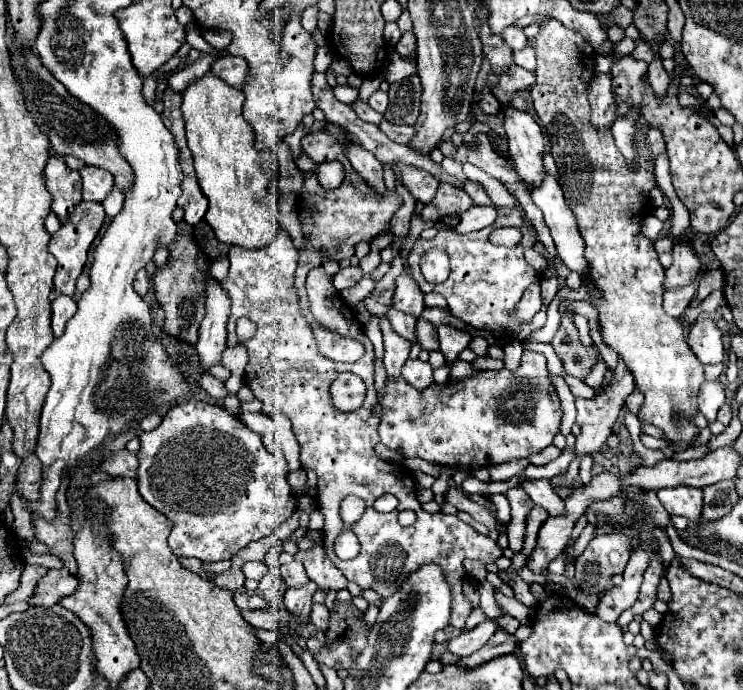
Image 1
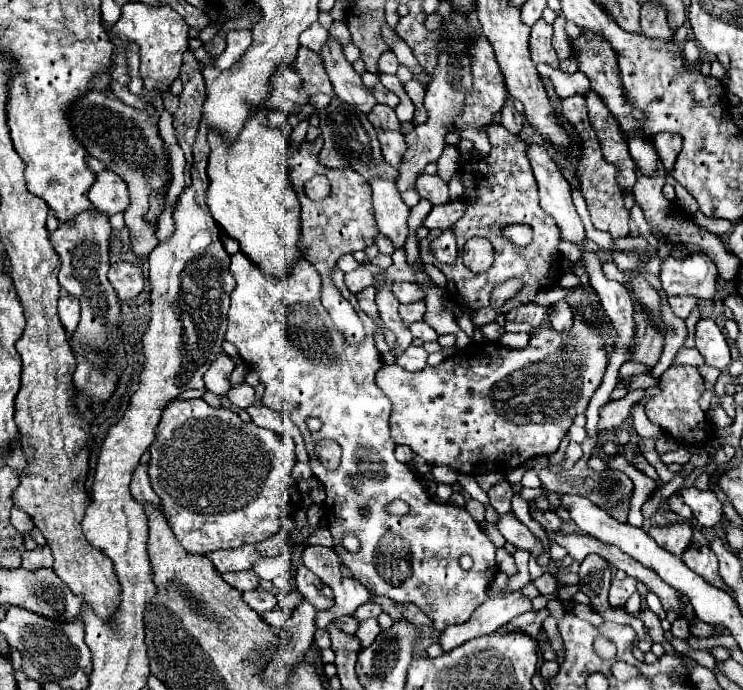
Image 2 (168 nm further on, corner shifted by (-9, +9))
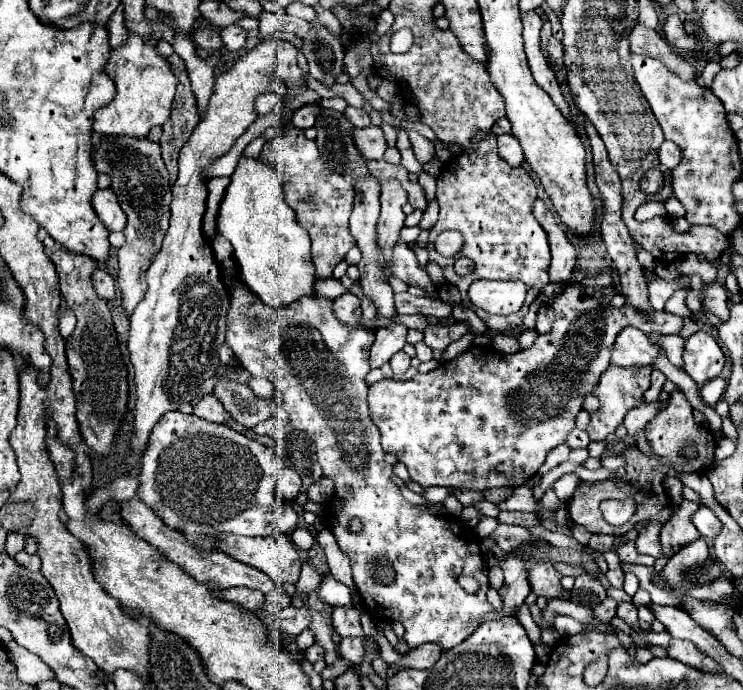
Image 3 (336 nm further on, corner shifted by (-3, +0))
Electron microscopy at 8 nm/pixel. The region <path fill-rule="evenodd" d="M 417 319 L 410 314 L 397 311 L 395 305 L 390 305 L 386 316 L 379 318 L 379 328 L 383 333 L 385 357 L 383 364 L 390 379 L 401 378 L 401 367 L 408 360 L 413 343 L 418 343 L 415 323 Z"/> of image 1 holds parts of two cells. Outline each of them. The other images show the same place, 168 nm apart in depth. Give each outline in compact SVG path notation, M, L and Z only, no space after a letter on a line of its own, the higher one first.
M390 305L390 308L386 311L386 319L389 319L391 327L399 336L409 340L411 343L418 343L418 334L415 332L417 319L415 317L397 311L395 305Z
M386 316L379 318L379 328L383 333L385 357L383 357L382 362L387 370L387 377L390 377L390 379L400 379L401 367L404 367L405 361L408 360L409 350L413 343L394 332Z

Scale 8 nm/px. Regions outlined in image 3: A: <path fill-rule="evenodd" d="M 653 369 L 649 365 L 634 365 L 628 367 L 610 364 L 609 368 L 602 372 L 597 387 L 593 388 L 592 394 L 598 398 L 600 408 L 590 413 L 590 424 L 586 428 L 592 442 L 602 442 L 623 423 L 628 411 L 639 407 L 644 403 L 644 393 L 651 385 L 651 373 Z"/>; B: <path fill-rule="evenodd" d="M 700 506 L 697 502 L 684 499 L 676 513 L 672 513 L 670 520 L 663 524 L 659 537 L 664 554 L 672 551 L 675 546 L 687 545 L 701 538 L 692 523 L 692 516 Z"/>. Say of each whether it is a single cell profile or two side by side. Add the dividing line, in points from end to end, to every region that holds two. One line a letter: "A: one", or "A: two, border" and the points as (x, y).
A: one
B: one

